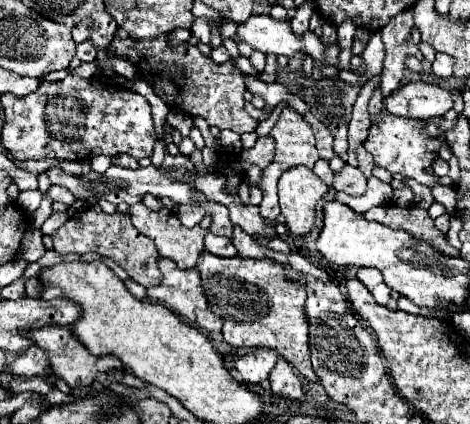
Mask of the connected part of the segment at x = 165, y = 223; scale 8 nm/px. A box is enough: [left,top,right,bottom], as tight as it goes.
[128,203,208,269]

